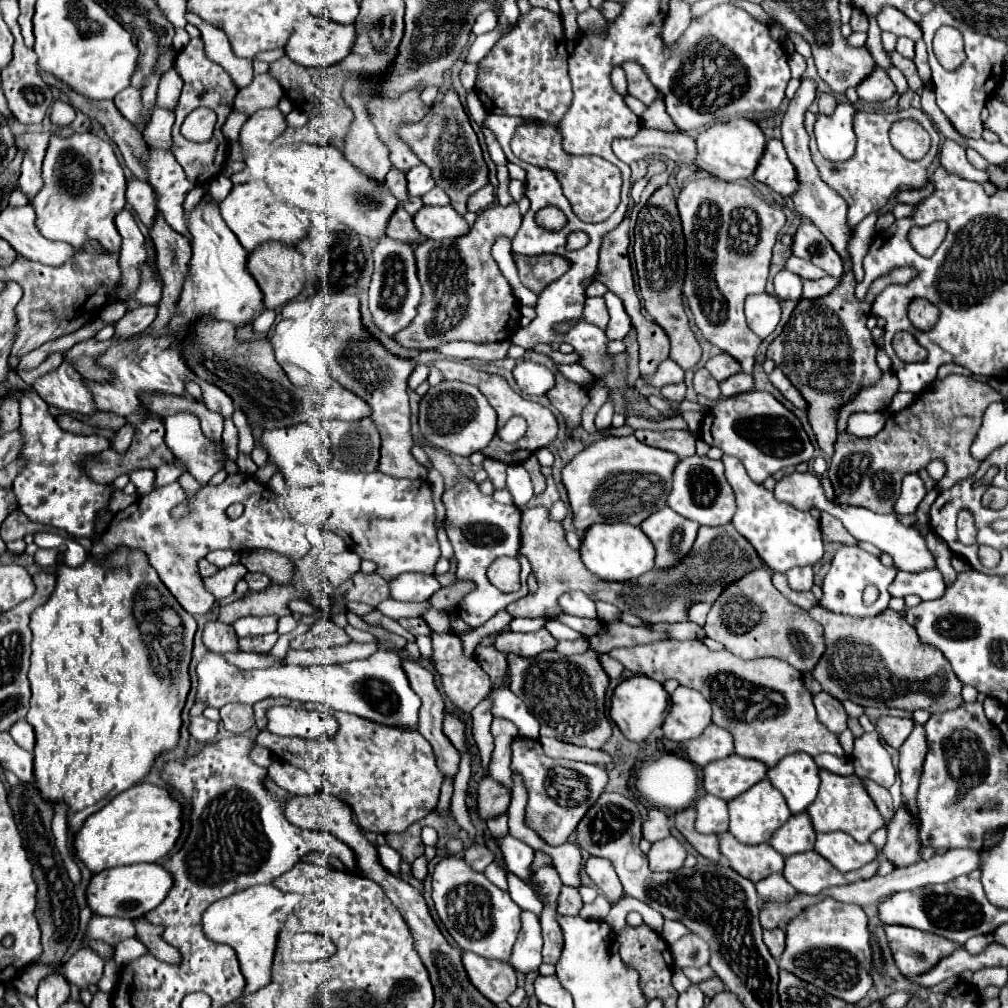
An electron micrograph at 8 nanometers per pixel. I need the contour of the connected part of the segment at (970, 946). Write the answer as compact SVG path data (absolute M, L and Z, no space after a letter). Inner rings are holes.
M986 933L986 935L976 935L976 937L972 937L972 939L968 939L966 943L964 943L964 949L968 949L970 953L980 953L986 945L990 945L994 939L992 939L992 935L990 933Z

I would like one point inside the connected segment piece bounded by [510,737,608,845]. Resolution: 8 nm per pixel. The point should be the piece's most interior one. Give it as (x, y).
(561, 791)

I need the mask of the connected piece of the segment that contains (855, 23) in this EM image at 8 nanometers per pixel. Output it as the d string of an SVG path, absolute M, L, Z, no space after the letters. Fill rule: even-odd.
M854 9L850 25L852 25L854 31L868 31L868 19L864 17L864 13L860 9Z

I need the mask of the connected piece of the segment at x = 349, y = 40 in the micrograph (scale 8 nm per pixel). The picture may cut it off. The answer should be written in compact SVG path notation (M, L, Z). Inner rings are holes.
M308 15L306 19L296 23L296 29L288 39L286 55L302 67L328 67L342 61L350 53L350 49L356 43L356 35L358 35L356 25L340 25L324 17Z

